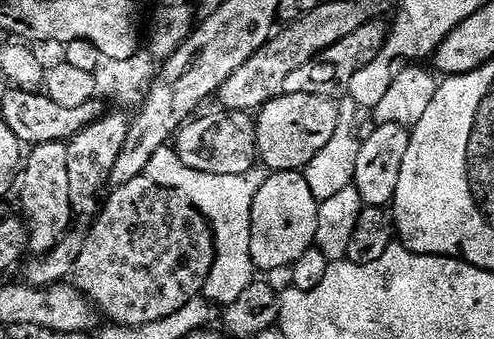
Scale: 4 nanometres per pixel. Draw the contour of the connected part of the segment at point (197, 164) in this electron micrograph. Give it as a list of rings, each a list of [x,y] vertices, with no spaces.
[[[217,110],[190,120],[178,131],[173,147],[187,167],[211,175],[246,176],[256,162],[256,126],[244,111]]]

